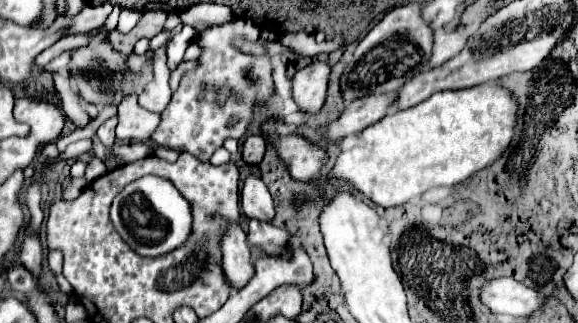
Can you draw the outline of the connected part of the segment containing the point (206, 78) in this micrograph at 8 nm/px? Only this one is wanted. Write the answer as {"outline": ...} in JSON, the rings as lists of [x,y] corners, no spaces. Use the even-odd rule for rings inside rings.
{"outline":[[[239,18],[233,24],[211,26],[201,36],[197,36],[197,44],[201,46],[199,66],[193,72],[185,72],[181,78],[179,90],[173,94],[167,108],[161,112],[161,122],[151,134],[151,140],[159,146],[167,146],[173,150],[191,152],[199,160],[209,160],[211,154],[223,146],[227,138],[241,140],[247,132],[247,126],[253,120],[253,114],[267,104],[267,100],[275,94],[273,86],[273,62],[269,54],[247,54],[235,46],[235,38],[245,38],[249,42],[259,40],[259,28],[247,20]],[[219,88],[229,88],[231,98],[223,104],[217,100]],[[239,116],[239,124],[227,130],[227,118]]]}

